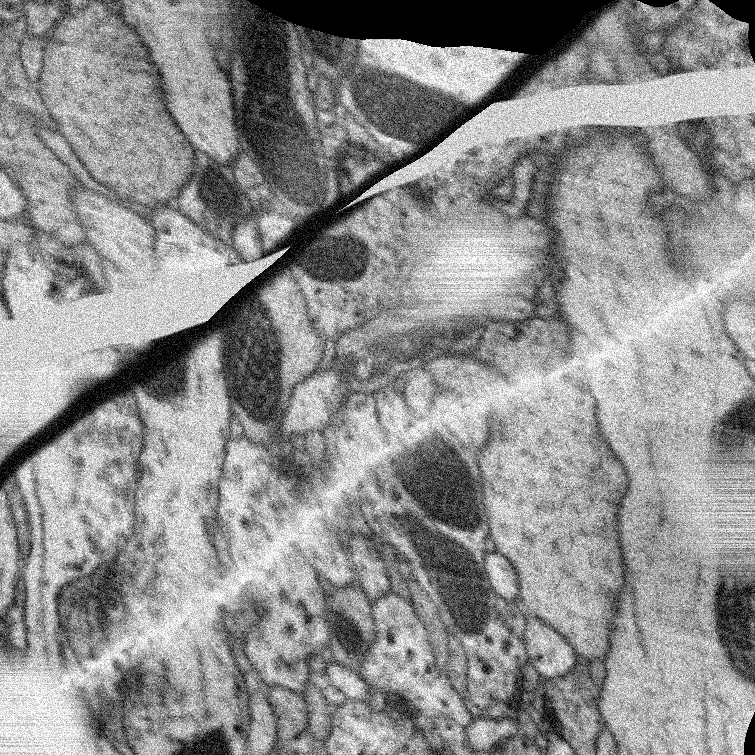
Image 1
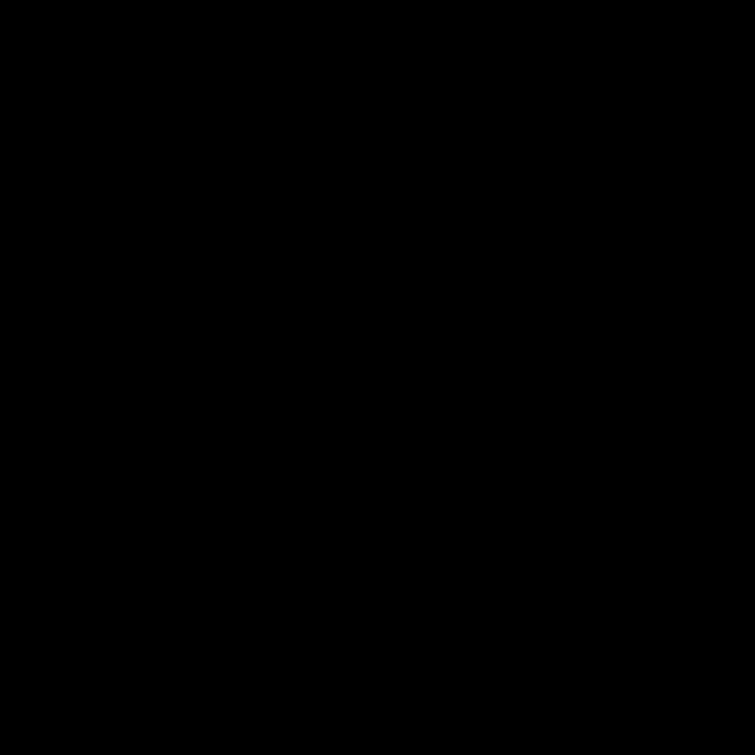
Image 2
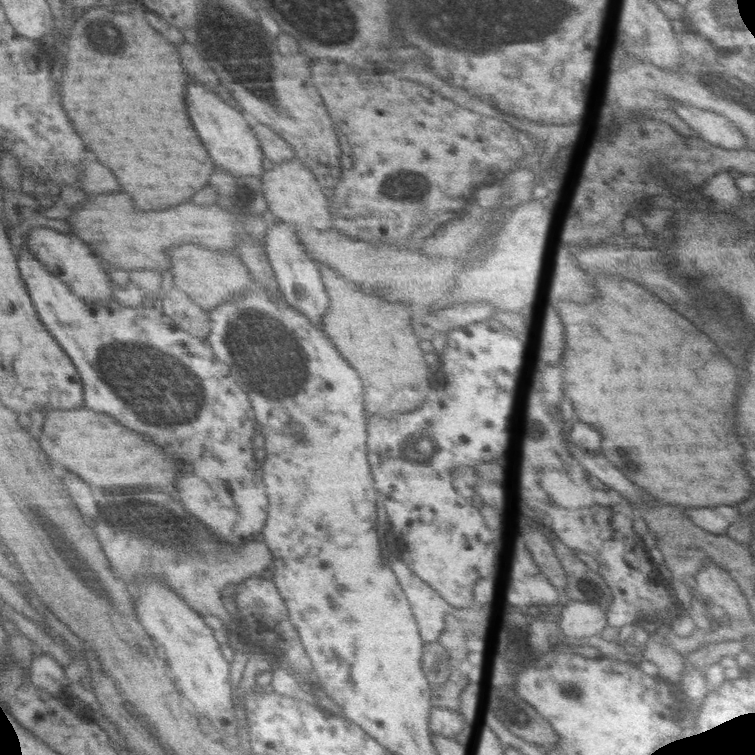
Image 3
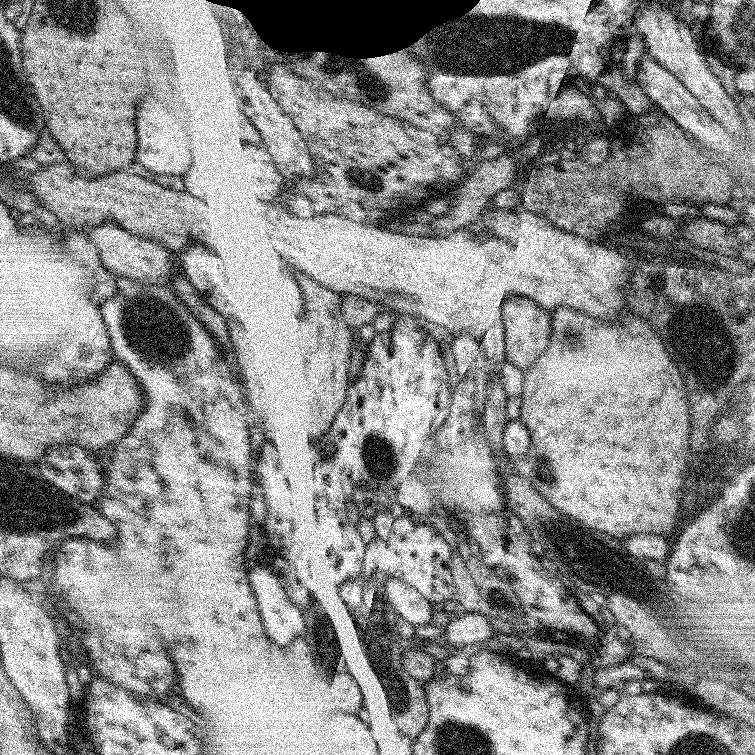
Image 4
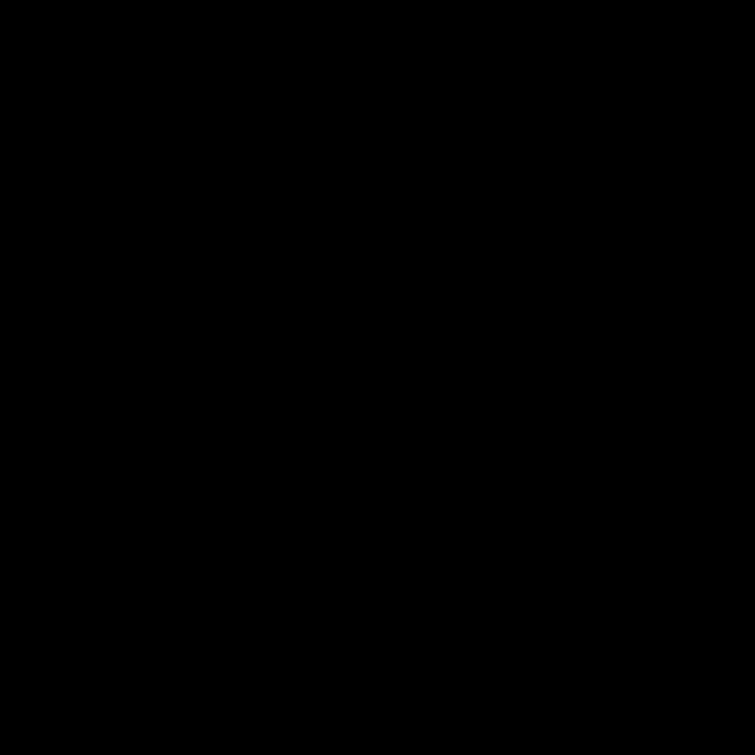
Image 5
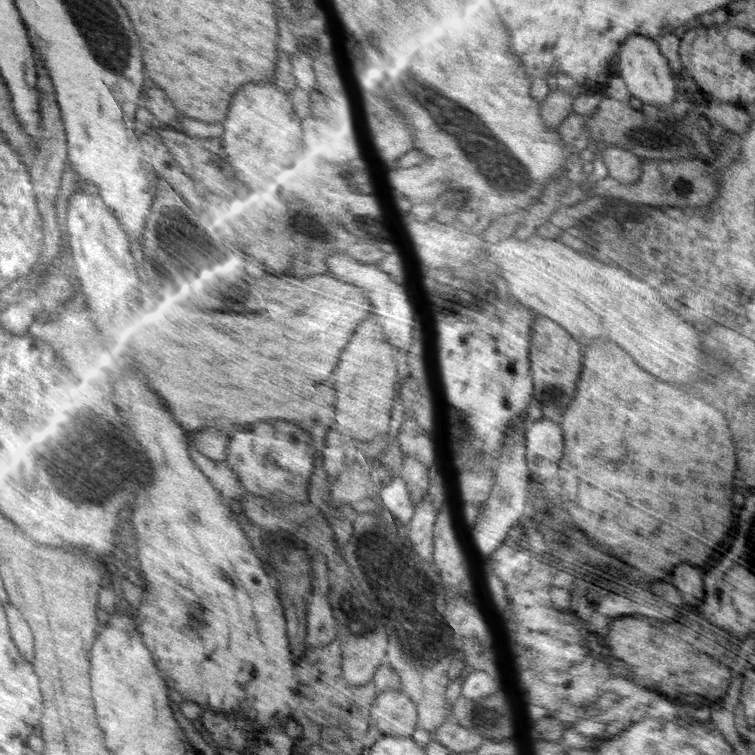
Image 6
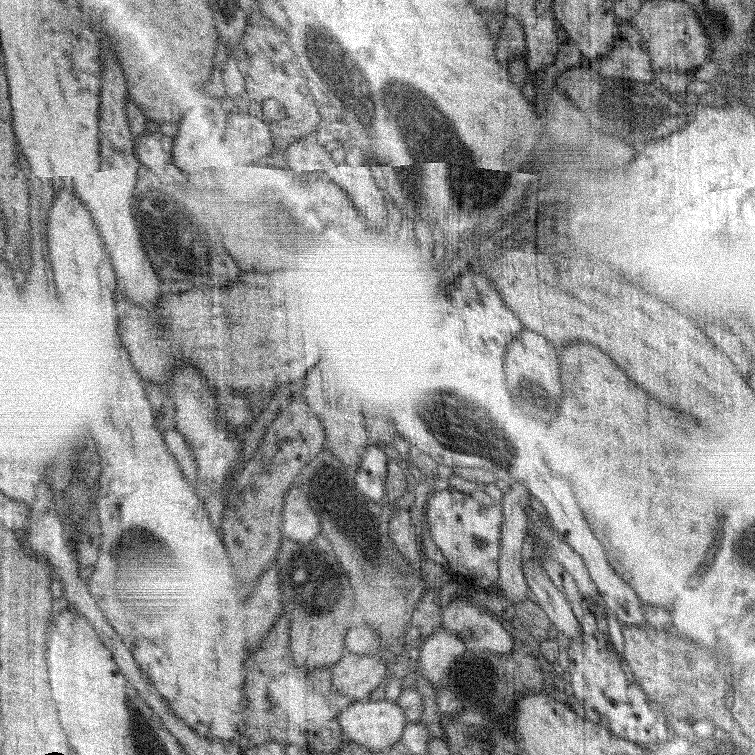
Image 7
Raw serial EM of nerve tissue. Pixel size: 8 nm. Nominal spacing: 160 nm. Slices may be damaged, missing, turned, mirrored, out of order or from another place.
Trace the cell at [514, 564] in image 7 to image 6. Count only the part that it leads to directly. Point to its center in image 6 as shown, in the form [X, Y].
[505, 505]

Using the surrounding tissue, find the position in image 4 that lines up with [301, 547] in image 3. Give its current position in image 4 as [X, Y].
[148, 532]

